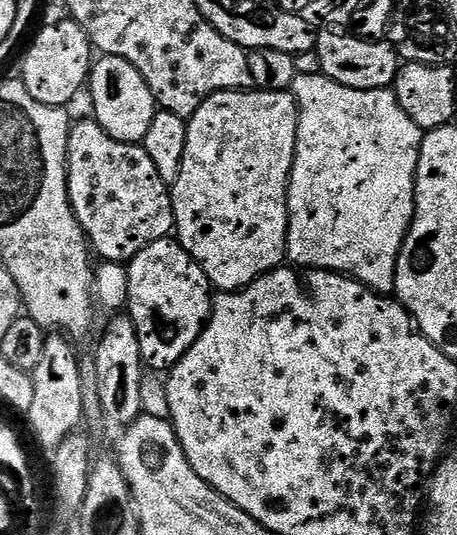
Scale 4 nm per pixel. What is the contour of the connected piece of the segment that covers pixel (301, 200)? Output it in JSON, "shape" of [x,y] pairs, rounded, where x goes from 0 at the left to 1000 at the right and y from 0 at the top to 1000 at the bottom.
{"shape":[[[707,136],[687,144],[650,140],[635,164],[656,198],[652,219],[652,256],[648,258],[648,292],[639,310],[639,329],[630,340],[630,475],[650,501],[689,503],[696,507],[735,507],[744,514],[761,514],[799,529],[814,544],[825,548],[858,548],[867,540],[867,497],[875,467],[884,456],[893,432],[902,426],[902,407],[910,396],[910,325],[915,323],[915,293],[923,279],[930,247],[919,243],[906,226],[880,204],[864,168],[858,166],[775,166],[731,151],[720,140]]]}

